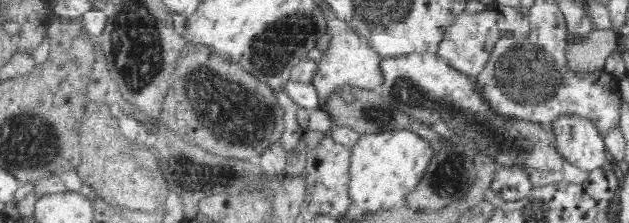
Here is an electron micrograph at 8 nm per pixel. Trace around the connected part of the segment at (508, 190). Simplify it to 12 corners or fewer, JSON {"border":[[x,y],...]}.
{"border":[[496,168],[490,188],[506,202],[531,191],[522,169]]}

